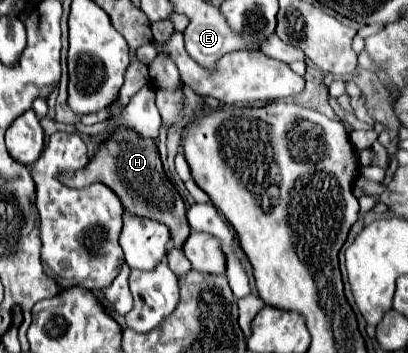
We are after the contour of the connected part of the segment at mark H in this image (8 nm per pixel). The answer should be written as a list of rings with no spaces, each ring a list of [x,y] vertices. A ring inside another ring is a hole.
[[[119,126],[119,128],[111,130],[109,138],[103,140],[101,144],[97,144],[95,154],[89,160],[89,164],[83,170],[63,176],[61,180],[71,188],[85,188],[95,182],[105,184],[119,196],[123,208],[129,214],[165,224],[171,232],[171,240],[177,250],[183,248],[183,242],[191,234],[189,222],[185,218],[185,204],[183,204],[179,192],[173,188],[173,184],[169,182],[169,178],[163,172],[163,164],[161,164],[155,140],[141,138],[131,128]]]

